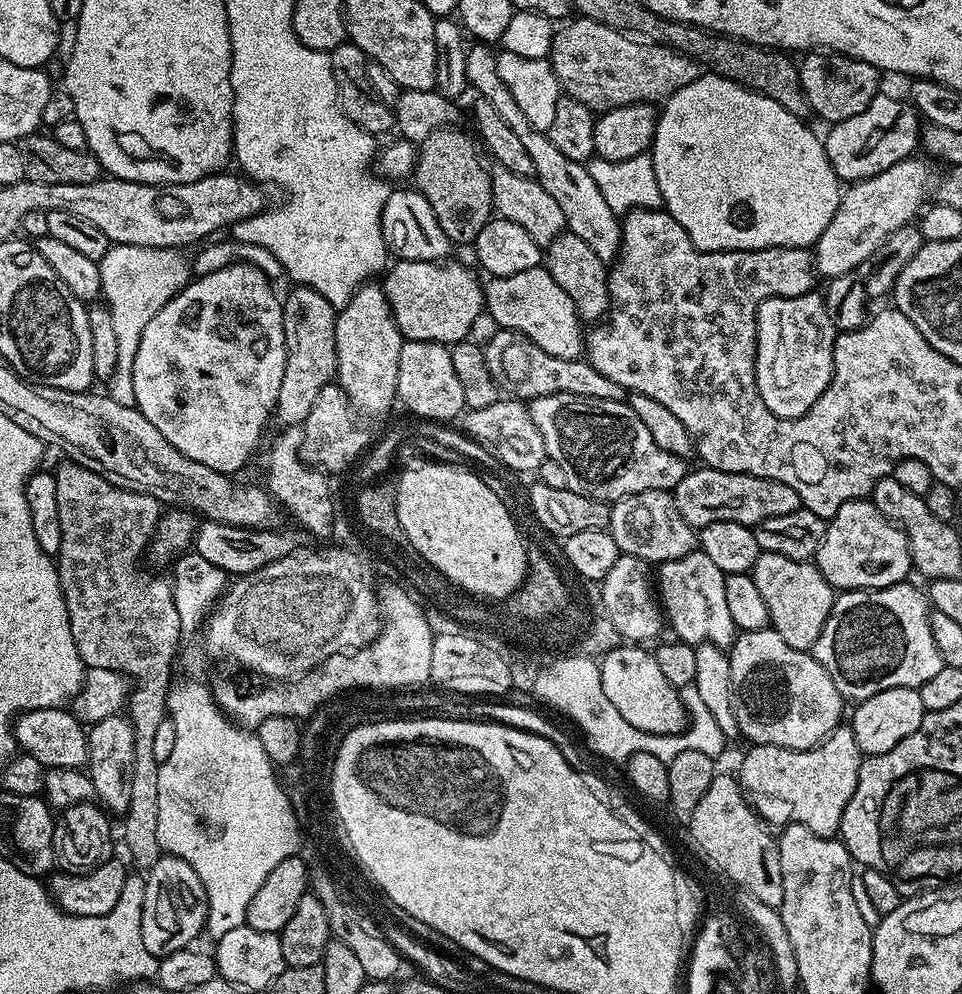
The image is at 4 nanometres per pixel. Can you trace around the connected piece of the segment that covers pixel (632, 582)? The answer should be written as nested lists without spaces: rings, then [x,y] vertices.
[[[622,554],[610,566],[610,574],[599,581],[603,615],[608,616],[620,638],[628,642],[655,641],[662,627],[662,609],[658,603],[654,584],[648,581],[649,565],[636,556]]]

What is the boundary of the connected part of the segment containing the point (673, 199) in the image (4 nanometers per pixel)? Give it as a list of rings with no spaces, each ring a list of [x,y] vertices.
[[[701,74],[690,86],[682,86],[667,100],[663,101],[656,122],[656,136],[652,140],[650,155],[654,166],[654,178],[658,178],[658,190],[664,199],[663,207],[686,230],[690,242],[702,252],[741,252],[742,250],[762,250],[763,248],[807,248],[811,249],[816,240],[830,226],[830,218],[840,205],[842,182],[834,174],[830,162],[826,158],[824,141],[815,136],[804,125],[801,117],[790,114],[774,98],[766,98],[761,92],[753,92],[751,88],[743,88],[725,76]]]

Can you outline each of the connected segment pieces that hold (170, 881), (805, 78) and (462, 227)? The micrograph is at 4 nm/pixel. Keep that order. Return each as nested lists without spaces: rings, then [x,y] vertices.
[[[162,854],[154,866],[147,869],[144,884],[146,893],[141,928],[145,948],[157,958],[163,958],[189,947],[199,932],[205,929],[208,918],[205,887],[194,868],[184,859]]]
[[[816,50],[799,61],[800,85],[804,96],[808,99],[808,107],[817,112],[829,125],[842,122],[846,118],[854,118],[854,114],[862,114],[866,106],[881,91],[881,73],[861,60],[839,54],[825,54]]]
[[[453,126],[434,130],[430,138],[419,141],[414,187],[423,194],[426,202],[430,202],[434,218],[438,218],[438,226],[446,230],[446,238],[456,246],[472,246],[475,245],[482,226],[486,226],[494,216],[492,174],[489,165],[484,165],[485,157],[477,141],[472,141],[462,129],[463,127]]]

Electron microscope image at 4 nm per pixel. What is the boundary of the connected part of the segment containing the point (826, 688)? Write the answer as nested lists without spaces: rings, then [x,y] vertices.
[[[772,627],[740,632],[732,641],[728,661],[734,718],[740,727],[740,736],[748,739],[748,742],[792,748],[796,752],[802,752],[805,748],[815,748],[821,744],[841,723],[840,711],[846,707],[846,701],[835,688],[830,674],[822,670],[811,651],[803,652],[794,650],[794,646],[786,646],[782,634],[775,632]]]

